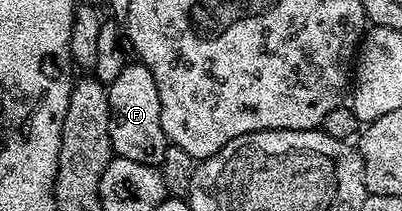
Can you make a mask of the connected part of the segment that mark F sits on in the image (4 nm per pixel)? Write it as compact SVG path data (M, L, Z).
M128 62L125 69L107 87L111 110L111 150L118 158L138 161L140 165L159 167L169 140L161 129L161 97L157 97L157 81L143 63Z

